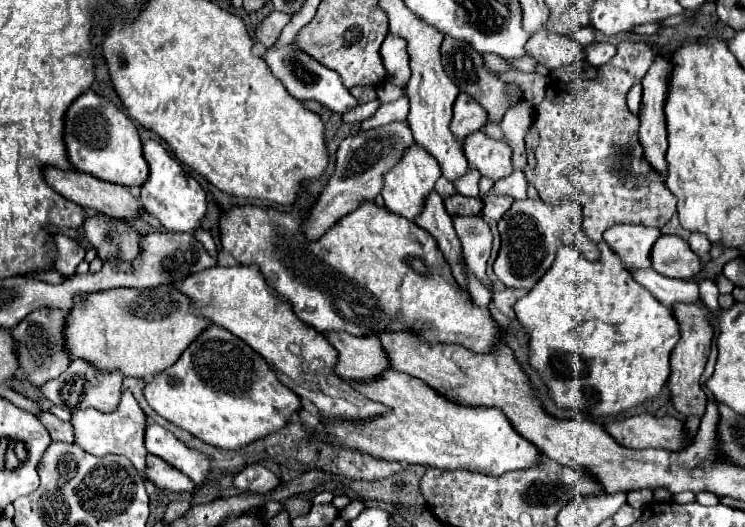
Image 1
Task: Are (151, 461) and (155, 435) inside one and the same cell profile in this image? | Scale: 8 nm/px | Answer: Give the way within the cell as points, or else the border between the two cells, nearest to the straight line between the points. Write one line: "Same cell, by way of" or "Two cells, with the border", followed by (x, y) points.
Two cells, with the border (149, 453), (164, 459), (165, 463), (171, 464), (180, 472), (184, 472), (197, 487)

